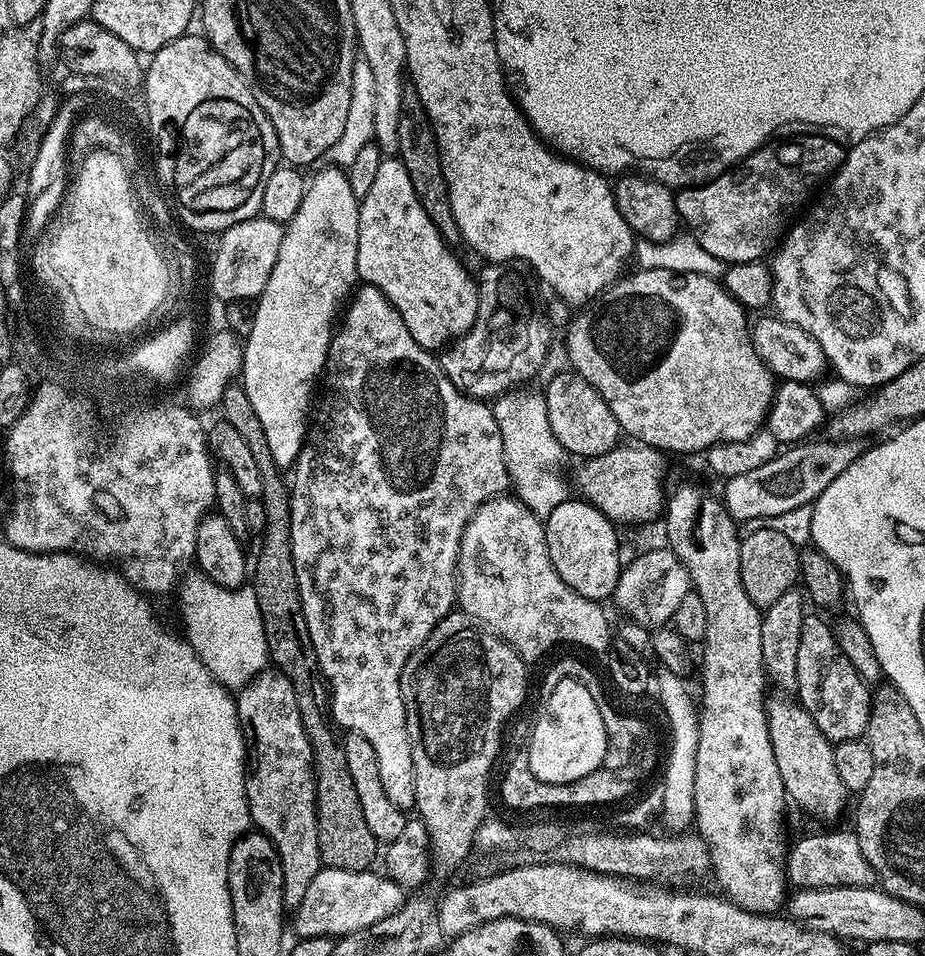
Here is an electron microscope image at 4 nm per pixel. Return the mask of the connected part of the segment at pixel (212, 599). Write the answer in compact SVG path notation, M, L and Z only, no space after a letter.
M203 574L196 576L185 575L180 588L180 612L184 615L184 632L186 642L191 646L195 659L200 660L202 666L223 688L239 690L250 682L252 677L267 669L270 664L270 645L264 637L262 616L258 610L256 589L252 586L243 588L223 588L211 578Z

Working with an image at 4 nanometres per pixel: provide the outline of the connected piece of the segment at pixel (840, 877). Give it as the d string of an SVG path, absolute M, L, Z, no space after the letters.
M855 831L848 832L816 832L813 836L804 836L796 845L786 852L786 871L788 882L793 889L806 888L871 888L877 883L878 877L874 866L866 862L866 854L862 854Z

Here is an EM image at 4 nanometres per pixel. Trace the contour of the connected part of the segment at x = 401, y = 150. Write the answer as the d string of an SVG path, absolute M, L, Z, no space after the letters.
M405 94L398 110L398 159L402 166L406 166L406 174L410 174L410 186L414 186L414 194L418 194L418 202L422 202L422 209L426 210L426 218L434 222L444 241L459 241L462 234L458 230L458 222L454 222L454 210L450 210L448 182L442 174L440 147L426 110L414 94Z

